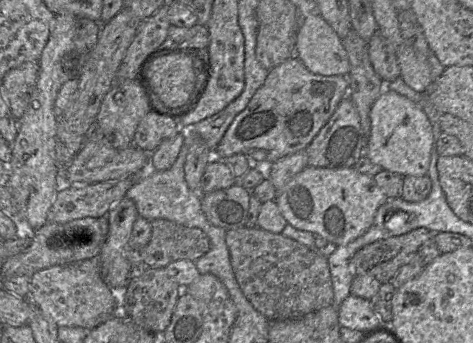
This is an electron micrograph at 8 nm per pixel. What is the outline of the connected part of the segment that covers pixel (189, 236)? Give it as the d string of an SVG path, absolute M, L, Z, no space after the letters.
M166 219L151 220L150 225L151 238L137 252L139 267L165 268L181 259L195 261L210 250L210 240L199 228Z

